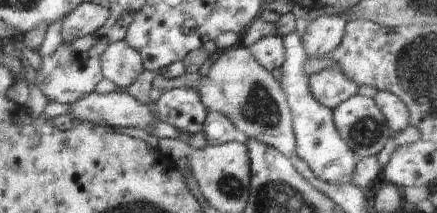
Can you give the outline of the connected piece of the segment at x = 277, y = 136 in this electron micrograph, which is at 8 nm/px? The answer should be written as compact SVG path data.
M241 43L226 49L212 64L206 76L198 73L167 78L155 72L152 88L168 91L174 88L198 90L200 102L207 112L222 112L234 122L236 130L242 131L248 139L256 139L264 145L276 148L286 158L296 156L296 140L292 127L292 116L284 90L271 72L258 64L248 47Z

